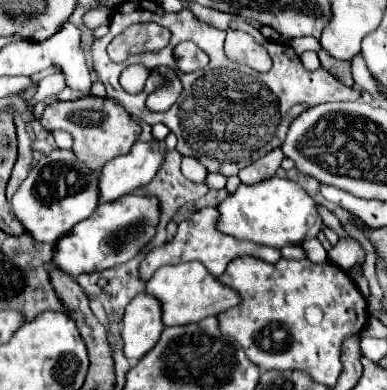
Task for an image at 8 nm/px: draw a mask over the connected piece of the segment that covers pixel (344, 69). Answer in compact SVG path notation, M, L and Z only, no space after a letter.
M325 50L319 52L319 60L321 66L331 72L333 76L337 76L337 80L341 80L345 86L353 86L353 78L351 78L351 64L345 64L341 60L333 60L333 56L329 56Z

